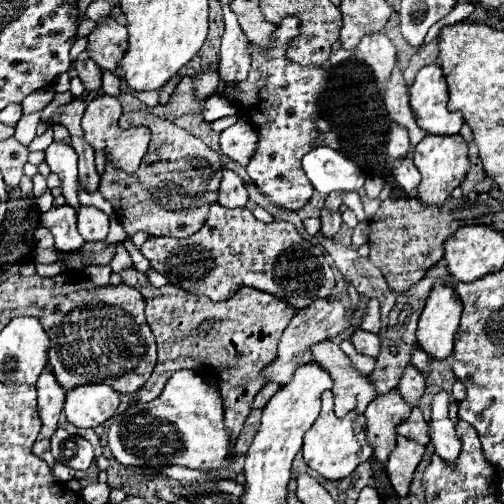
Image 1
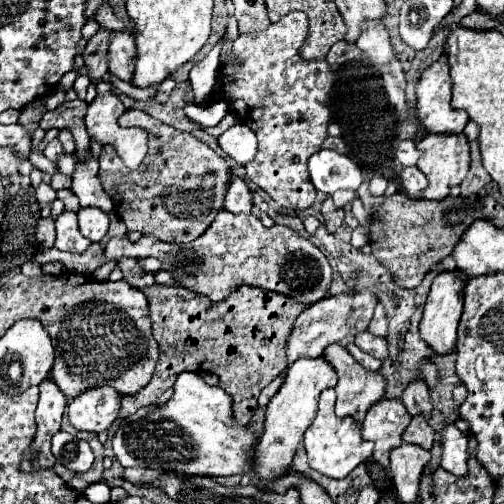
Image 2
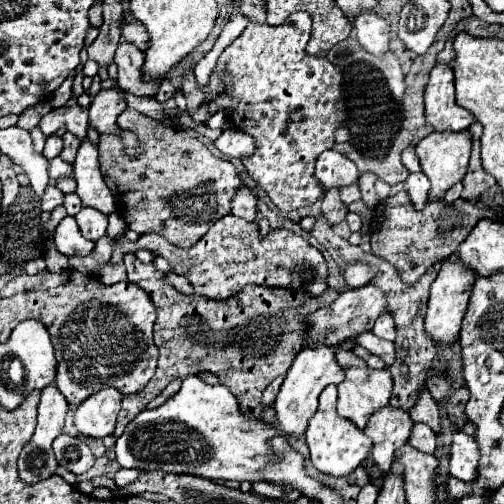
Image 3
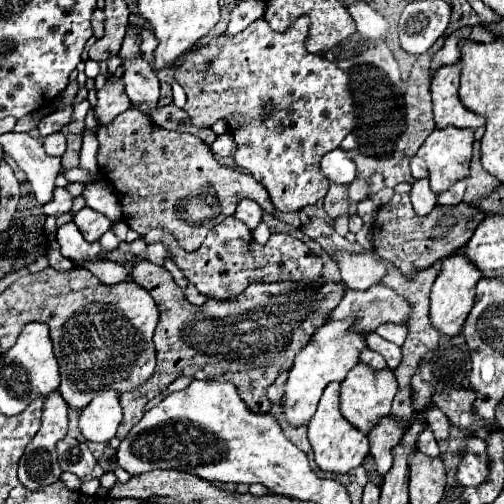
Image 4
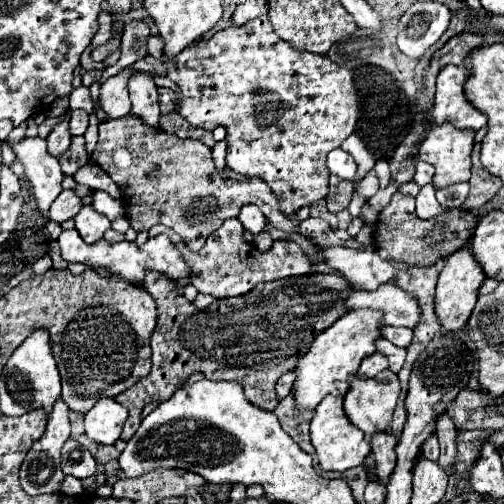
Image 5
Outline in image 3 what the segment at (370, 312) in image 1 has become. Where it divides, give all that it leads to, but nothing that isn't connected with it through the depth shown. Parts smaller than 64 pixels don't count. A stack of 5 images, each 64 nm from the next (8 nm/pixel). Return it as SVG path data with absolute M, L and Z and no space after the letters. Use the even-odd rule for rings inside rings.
M380 314L380 318L374 322L372 332L384 340L394 340L394 324L392 324L392 316L390 314Z

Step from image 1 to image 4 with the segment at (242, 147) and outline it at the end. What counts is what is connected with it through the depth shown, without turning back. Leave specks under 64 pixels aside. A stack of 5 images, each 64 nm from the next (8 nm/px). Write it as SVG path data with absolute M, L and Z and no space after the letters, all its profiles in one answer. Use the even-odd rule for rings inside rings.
M230 132L218 136L216 142L212 144L212 150L214 150L216 154L220 154L220 156L230 156L234 148L236 148L236 142L234 142L234 136L232 136Z

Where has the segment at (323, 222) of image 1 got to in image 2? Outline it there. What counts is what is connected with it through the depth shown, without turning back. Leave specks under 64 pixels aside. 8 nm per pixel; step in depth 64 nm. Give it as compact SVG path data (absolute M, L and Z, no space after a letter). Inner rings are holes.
M326 198L326 202L322 204L322 216L324 216L324 226L330 234L336 232L336 228L342 226L344 222L344 210L342 208L334 208L332 200Z

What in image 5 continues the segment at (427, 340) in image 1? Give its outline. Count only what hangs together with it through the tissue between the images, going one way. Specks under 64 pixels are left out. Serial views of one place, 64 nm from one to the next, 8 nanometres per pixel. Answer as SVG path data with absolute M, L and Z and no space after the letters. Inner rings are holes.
M466 246L460 248L458 252L450 254L444 260L444 270L440 272L440 278L436 284L436 300L434 300L436 318L444 330L458 332L460 328L466 326L466 322L474 310L476 298L478 298L478 288L484 282L484 278L486 278L486 274L482 272L480 264L474 260L474 256L470 254L470 250Z

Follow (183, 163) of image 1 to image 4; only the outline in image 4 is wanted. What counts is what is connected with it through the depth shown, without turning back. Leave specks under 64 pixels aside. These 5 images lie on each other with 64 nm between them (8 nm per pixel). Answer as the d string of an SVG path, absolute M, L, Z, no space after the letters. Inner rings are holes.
M136 108L122 112L112 126L100 128L97 139L98 166L118 196L122 220L140 236L154 228L164 228L184 250L192 252L202 244L210 228L234 214L240 198L252 198L262 210L274 214L266 188L254 176L220 164L200 138L164 130Z

